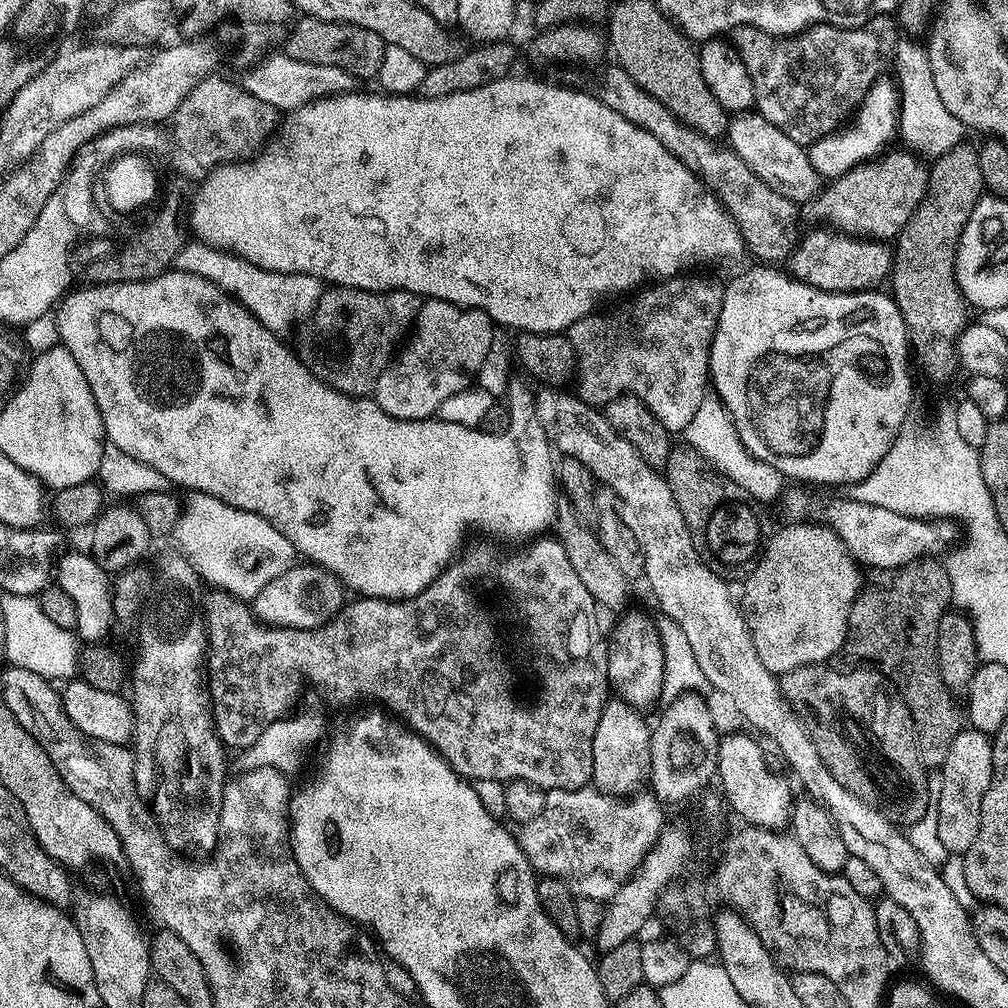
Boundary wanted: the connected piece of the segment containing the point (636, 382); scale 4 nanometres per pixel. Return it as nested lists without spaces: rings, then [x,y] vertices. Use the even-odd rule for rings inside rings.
[[[681,274],[653,283],[637,291],[629,304],[605,316],[583,316],[568,329],[566,335],[576,351],[581,400],[603,406],[622,394],[636,396],[668,433],[680,434],[690,426],[710,392],[710,346],[724,297],[721,285],[696,276]]]

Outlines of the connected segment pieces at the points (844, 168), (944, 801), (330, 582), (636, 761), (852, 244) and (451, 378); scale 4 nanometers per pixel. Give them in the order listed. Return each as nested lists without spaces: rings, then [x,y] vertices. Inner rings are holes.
[[[878,82],[872,87],[850,122],[831,132],[826,138],[807,145],[810,166],[814,166],[814,170],[821,178],[835,178],[846,174],[854,166],[881,155],[891,145],[888,143],[891,142],[892,136],[894,140],[898,132],[898,98],[895,85],[890,82],[884,83]]]
[[[971,726],[961,727],[954,742],[950,742],[946,762],[939,772],[944,779],[944,785],[942,786],[942,796],[934,804],[938,810],[938,838],[950,854],[962,854],[966,850],[970,850],[970,846],[974,846],[974,838],[978,838],[978,826],[982,818],[982,798],[986,798],[986,790],[990,790],[994,779],[992,774],[992,740],[989,733],[980,732]]]
[[[297,562],[256,596],[254,611],[259,620],[273,628],[320,628],[339,614],[346,602],[344,595],[346,589],[333,572],[311,562]]]
[[[619,698],[609,699],[602,710],[602,718],[598,718],[598,730],[594,730],[594,758],[592,759],[591,783],[608,796],[627,798],[643,789],[652,771],[652,755],[650,742],[652,728],[643,720],[641,709],[632,708]]]
[[[816,226],[813,232],[805,231],[803,233],[802,239],[799,244],[796,245],[795,251],[792,252],[792,255],[788,257],[786,261],[786,268],[789,273],[795,279],[801,280],[804,284],[809,284],[814,286],[818,290],[826,290],[827,292],[867,292],[869,290],[876,290],[881,287],[880,283],[887,281],[889,279],[891,270],[892,270],[892,257],[894,255],[893,249],[889,247],[887,243],[878,241],[873,238],[861,238],[858,236],[851,236],[847,232],[841,232],[839,230],[833,230],[828,226]]]
[[[425,299],[406,343],[378,378],[376,405],[396,420],[435,417],[446,398],[473,387],[494,339],[492,328],[494,321],[482,310]]]

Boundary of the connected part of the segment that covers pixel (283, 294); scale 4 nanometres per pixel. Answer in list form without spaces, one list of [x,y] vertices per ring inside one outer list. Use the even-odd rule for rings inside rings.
[[[199,238],[189,239],[178,254],[174,268],[178,272],[198,274],[212,284],[217,284],[247,312],[254,314],[254,318],[258,318],[262,326],[277,334],[290,331],[299,320],[307,321],[322,295],[321,281],[312,276],[264,270],[262,266],[256,266],[250,260],[244,260],[233,252],[225,252],[224,249],[216,248],[215,245],[205,243]]]

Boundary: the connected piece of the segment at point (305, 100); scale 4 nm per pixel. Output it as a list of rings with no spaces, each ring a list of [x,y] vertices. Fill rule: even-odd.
[[[276,50],[273,56],[267,56],[257,59],[249,67],[253,68],[245,74],[242,88],[255,100],[276,109],[280,114],[291,114],[304,105],[351,93],[358,84],[356,77],[338,66],[318,66],[310,62],[298,62],[285,56],[280,50]]]

